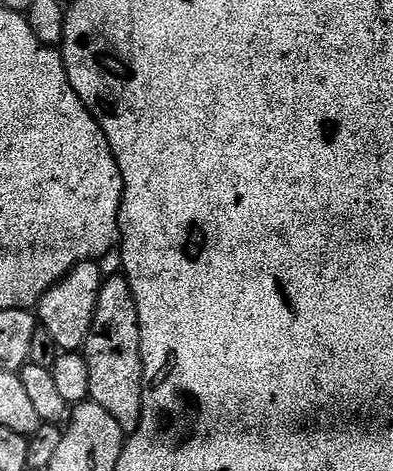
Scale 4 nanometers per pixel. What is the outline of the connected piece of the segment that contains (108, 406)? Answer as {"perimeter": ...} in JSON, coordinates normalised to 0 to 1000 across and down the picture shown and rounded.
{"perimeter":[[[305,582],[265,592],[247,658],[237,667],[237,692],[226,701],[226,718],[206,741],[226,777],[229,856],[257,862],[267,879],[277,879],[316,913],[338,913],[354,902],[359,854],[364,851],[364,771],[359,769],[359,701],[349,675],[349,641],[338,641],[338,616],[328,616],[323,588]]]}

